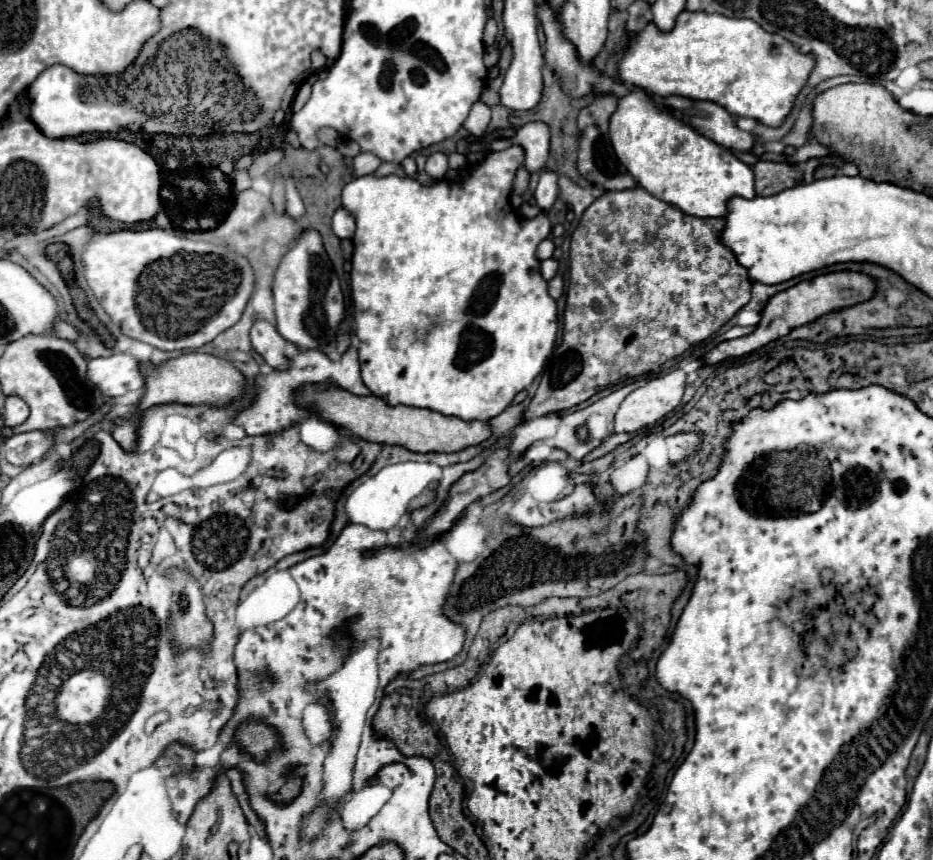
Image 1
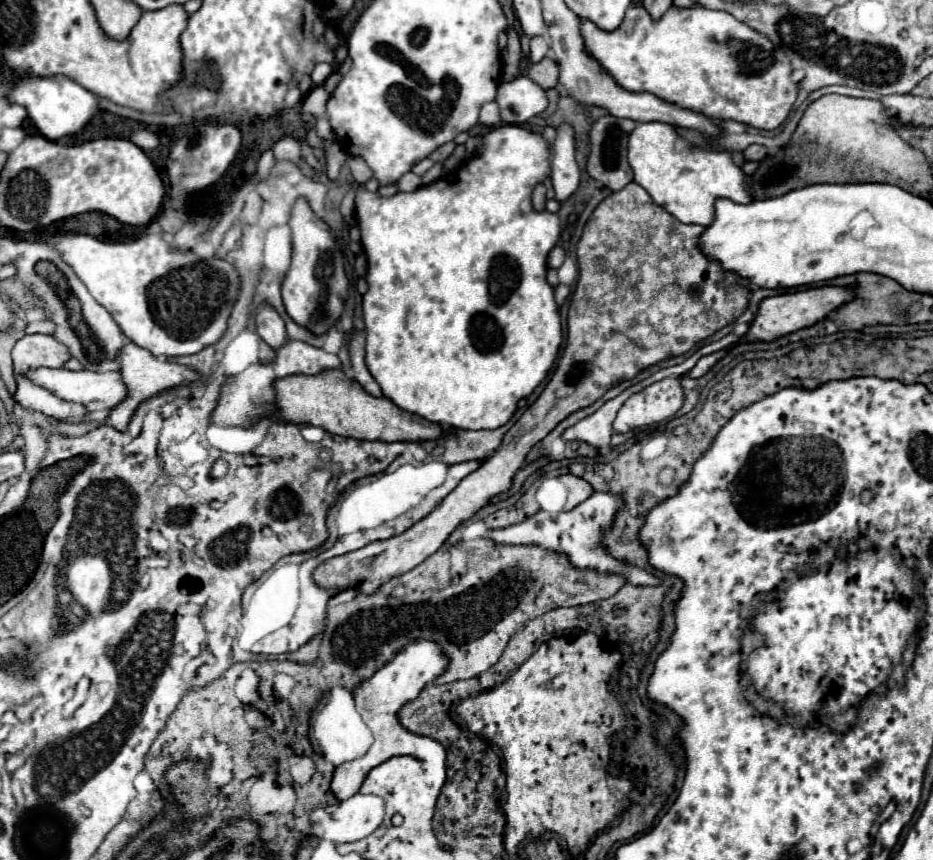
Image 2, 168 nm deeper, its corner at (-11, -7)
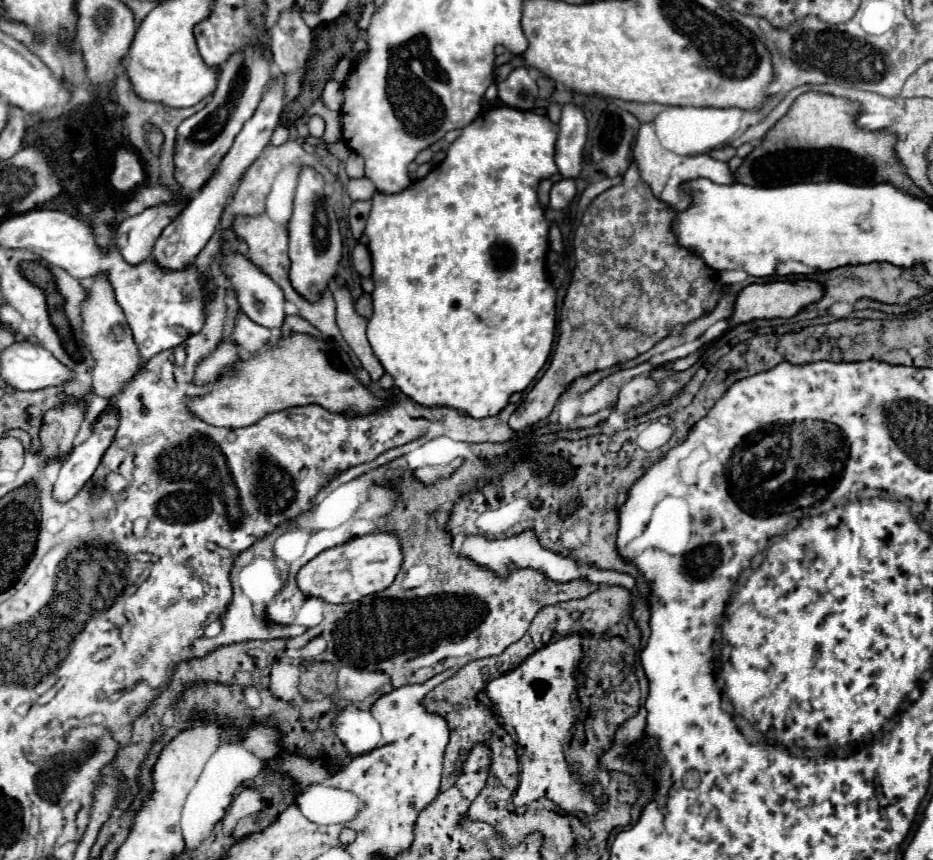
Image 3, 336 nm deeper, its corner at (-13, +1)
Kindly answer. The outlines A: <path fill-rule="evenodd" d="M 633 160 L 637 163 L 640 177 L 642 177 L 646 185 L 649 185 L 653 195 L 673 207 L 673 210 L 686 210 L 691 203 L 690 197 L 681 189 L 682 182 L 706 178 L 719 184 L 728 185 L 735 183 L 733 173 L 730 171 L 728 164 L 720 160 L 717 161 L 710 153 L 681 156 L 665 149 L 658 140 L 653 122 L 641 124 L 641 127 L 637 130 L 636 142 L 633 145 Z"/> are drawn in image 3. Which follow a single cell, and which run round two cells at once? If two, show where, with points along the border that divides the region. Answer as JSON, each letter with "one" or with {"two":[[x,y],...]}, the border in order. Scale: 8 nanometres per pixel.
{"A":"one"}

